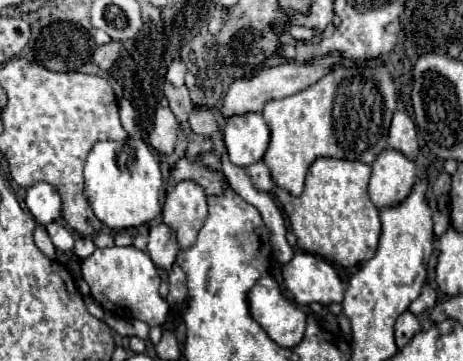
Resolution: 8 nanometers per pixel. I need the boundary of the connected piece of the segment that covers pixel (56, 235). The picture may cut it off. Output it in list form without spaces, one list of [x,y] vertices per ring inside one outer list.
[[[52,221],[52,223],[46,225],[46,231],[48,231],[48,235],[50,235],[50,239],[52,239],[52,243],[56,245],[58,251],[72,253],[72,249],[74,249],[74,235],[70,233],[70,229],[66,225]]]

